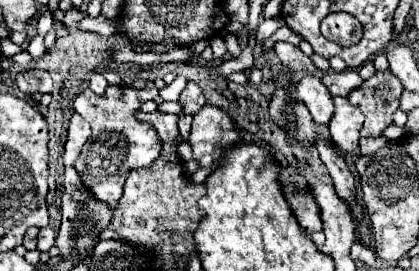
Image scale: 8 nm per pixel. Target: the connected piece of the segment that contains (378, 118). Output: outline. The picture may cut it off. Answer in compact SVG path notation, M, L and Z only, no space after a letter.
M390 69L378 71L360 87L350 91L348 101L358 107L366 117L362 137L380 137L382 131L392 125L392 113L396 111L400 97L402 83Z

